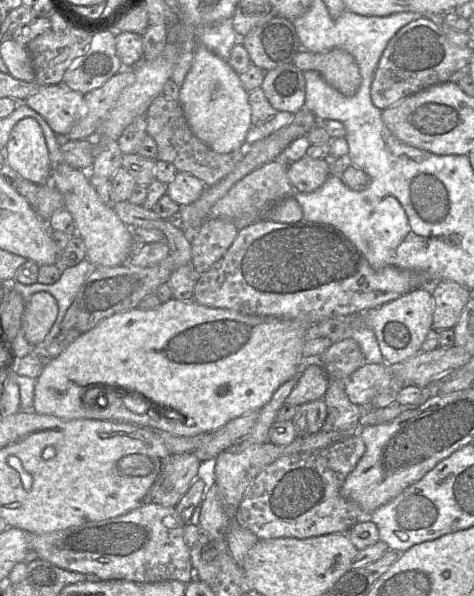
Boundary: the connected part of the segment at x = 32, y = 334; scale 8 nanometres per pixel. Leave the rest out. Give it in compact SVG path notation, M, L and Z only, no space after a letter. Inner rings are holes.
M36 292L27 300L21 318L21 330L31 345L41 343L51 330L58 314L54 297L48 292Z

